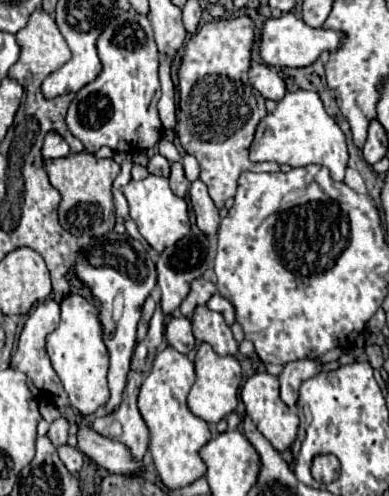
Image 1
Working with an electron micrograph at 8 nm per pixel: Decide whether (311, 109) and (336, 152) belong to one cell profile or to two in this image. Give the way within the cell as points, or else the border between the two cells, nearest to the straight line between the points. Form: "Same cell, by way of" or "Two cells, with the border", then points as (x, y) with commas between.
Same cell, by way of (320, 120), (337, 151)

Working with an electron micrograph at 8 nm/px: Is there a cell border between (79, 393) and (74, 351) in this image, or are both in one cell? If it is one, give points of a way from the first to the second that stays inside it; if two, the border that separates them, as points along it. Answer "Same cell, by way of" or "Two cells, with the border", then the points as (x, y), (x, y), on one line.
Same cell, by way of (77, 373)

